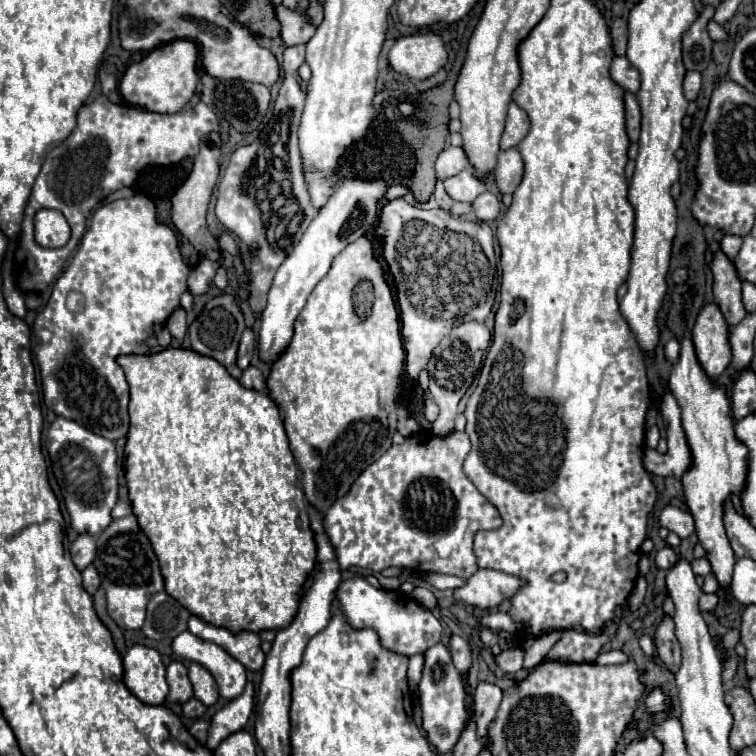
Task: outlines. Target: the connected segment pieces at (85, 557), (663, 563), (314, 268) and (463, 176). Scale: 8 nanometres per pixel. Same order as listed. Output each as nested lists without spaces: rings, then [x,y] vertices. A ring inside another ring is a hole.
[[[80,534],[72,544],[70,544],[70,554],[72,562],[76,564],[78,570],[84,570],[96,554],[96,540],[92,534]]]
[[[664,546],[662,550],[658,550],[658,554],[656,554],[656,566],[658,566],[658,568],[668,570],[668,568],[672,568],[676,562],[678,562],[678,554],[676,554],[674,548]]]
[[[348,178],[334,190],[334,194],[328,198],[326,206],[310,222],[304,236],[294,246],[292,254],[288,254],[288,258],[276,270],[272,288],[268,292],[268,304],[262,312],[262,318],[260,318],[262,324],[260,324],[260,332],[258,332],[262,360],[268,360],[268,362],[276,360],[276,356],[288,346],[292,332],[294,332],[292,330],[294,318],[304,308],[306,298],[310,296],[314,286],[330,270],[334,256],[340,254],[340,250],[344,250],[350,242],[364,236],[376,224],[378,202],[382,200],[384,192],[386,192],[386,184],[380,180],[362,182],[362,180]]]
[[[464,168],[460,174],[456,174],[452,178],[446,178],[444,188],[450,194],[450,198],[454,198],[458,202],[472,202],[478,194],[482,194],[486,190],[484,182],[470,168]]]

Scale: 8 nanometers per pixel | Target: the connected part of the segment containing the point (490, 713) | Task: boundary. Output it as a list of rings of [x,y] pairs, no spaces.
[[[478,682],[476,694],[474,694],[474,708],[476,708],[476,726],[478,726],[478,738],[486,738],[488,724],[494,720],[502,700],[502,690],[492,682]]]

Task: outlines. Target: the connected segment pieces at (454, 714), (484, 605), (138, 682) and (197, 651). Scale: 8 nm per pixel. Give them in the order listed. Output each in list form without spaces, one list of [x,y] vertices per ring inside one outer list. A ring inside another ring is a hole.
[[[436,644],[424,652],[426,664],[422,672],[422,680],[418,686],[420,692],[420,706],[422,706],[422,720],[424,730],[428,734],[430,744],[436,748],[438,754],[446,754],[458,742],[458,736],[466,724],[466,706],[464,706],[464,684],[460,672],[452,664],[450,652],[444,644]]]
[[[478,570],[466,586],[454,590],[454,596],[456,600],[480,610],[492,610],[498,608],[504,600],[510,600],[520,588],[524,588],[524,580],[516,576],[496,570]]]
[[[132,646],[126,652],[126,656],[124,656],[124,684],[144,704],[164,704],[164,700],[168,696],[168,684],[166,684],[164,674],[166,674],[166,668],[162,664],[160,654],[154,648]]]
[[[186,630],[174,638],[172,648],[184,660],[198,662],[208,668],[220,688],[220,696],[226,700],[234,700],[244,692],[246,668],[218,644],[206,642]]]

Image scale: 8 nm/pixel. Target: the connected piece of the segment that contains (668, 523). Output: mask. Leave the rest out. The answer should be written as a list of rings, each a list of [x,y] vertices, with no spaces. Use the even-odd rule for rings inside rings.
[[[674,506],[664,508],[658,522],[660,522],[660,526],[668,528],[670,532],[676,532],[682,540],[688,538],[688,536],[696,530],[692,514],[690,514],[690,512],[684,512],[684,510],[680,510],[680,508],[674,508]]]

